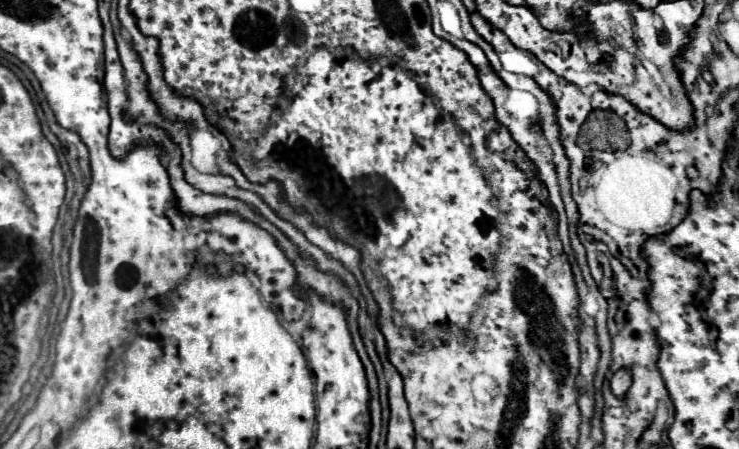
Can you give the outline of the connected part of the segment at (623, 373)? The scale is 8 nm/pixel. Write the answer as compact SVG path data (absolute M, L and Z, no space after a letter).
M617 370L611 378L611 390L617 398L625 398L627 390L631 386L631 374L627 370Z

